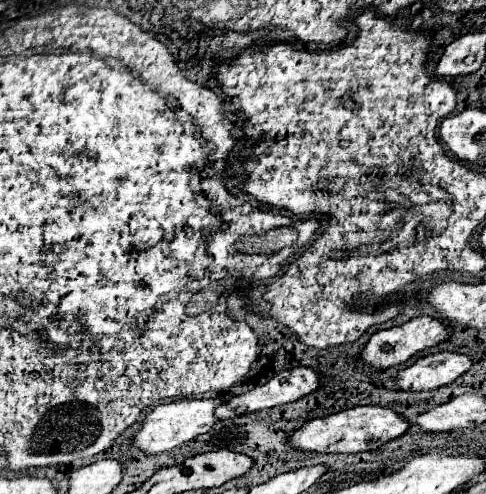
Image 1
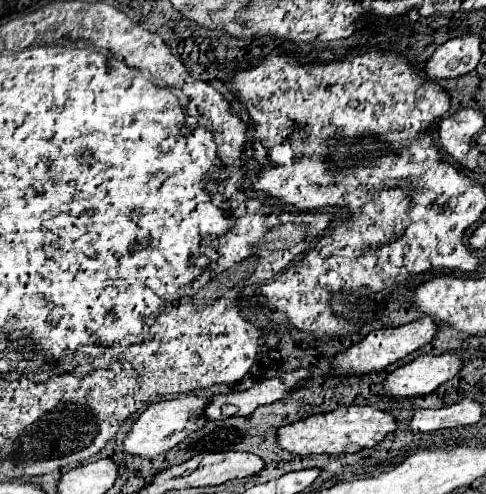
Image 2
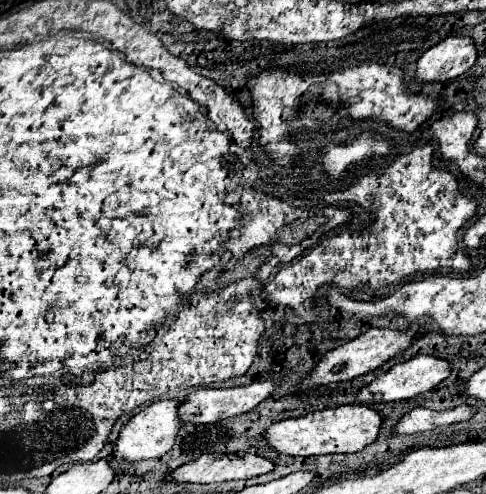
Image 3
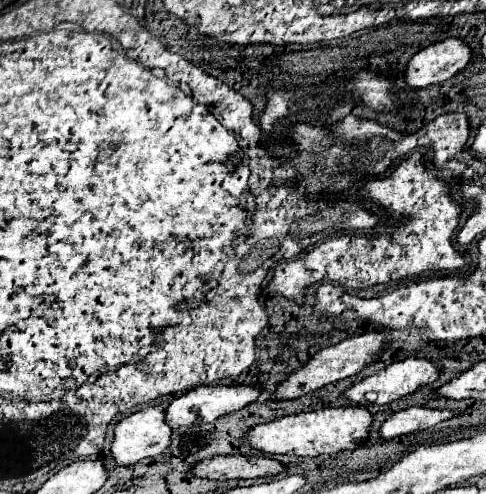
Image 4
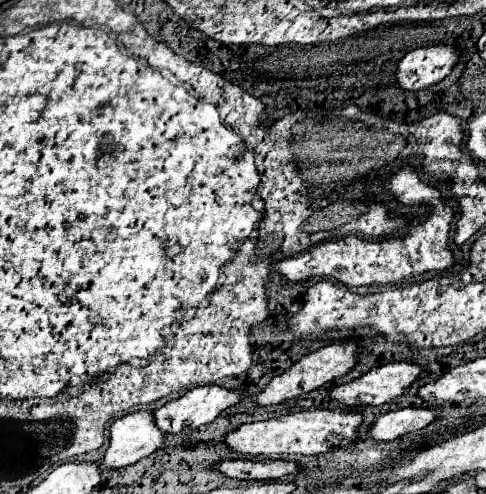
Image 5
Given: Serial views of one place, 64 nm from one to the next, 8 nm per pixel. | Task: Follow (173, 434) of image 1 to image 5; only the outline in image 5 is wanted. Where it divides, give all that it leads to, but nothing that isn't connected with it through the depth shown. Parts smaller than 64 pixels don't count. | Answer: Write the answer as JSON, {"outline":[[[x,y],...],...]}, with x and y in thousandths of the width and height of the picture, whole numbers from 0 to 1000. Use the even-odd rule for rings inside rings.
{"outline":[[[313,830],[259,838],[226,862],[226,903],[206,931],[210,947],[267,943],[337,903],[342,879],[321,862]]]}

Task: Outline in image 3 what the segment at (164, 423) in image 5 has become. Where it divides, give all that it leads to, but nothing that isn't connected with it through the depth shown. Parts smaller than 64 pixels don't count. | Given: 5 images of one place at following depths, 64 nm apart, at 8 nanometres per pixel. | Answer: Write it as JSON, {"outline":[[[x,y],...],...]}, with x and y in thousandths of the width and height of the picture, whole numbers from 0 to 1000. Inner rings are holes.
{"outline":[[[543,769],[494,785],[412,785],[370,822],[370,850],[395,858],[449,854],[473,842],[506,838],[539,810],[564,802],[572,773]]]}

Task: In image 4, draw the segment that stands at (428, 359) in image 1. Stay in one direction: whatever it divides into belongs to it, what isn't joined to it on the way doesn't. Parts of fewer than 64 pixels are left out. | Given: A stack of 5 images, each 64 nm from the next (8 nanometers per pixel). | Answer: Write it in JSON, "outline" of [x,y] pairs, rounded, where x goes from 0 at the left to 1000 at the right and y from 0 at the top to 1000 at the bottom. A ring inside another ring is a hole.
{"outline":[[[835,725],[827,733],[802,737],[794,749],[728,777],[712,806],[733,818],[761,818],[753,798],[770,794],[774,810],[765,818],[802,818],[831,802],[852,798],[860,785],[897,773],[905,761],[905,741],[877,725]]]}

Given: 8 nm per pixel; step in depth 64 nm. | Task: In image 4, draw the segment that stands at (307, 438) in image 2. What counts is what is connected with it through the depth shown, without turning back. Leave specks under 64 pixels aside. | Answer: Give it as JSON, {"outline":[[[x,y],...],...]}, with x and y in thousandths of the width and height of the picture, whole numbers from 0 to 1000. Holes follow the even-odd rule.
{"outline":[[[700,822],[700,826],[663,826],[634,838],[605,838],[535,858],[510,874],[510,899],[547,919],[605,919],[605,923],[658,923],[691,919],[704,911],[728,911],[745,903],[761,883],[761,862],[770,842],[753,822]]]}

